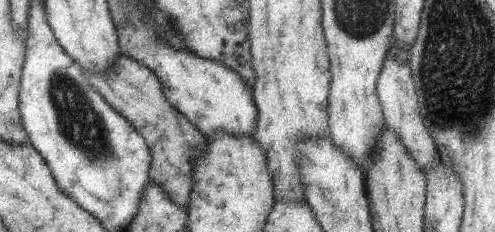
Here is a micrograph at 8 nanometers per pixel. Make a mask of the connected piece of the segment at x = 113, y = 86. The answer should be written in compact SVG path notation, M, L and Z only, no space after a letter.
M121 54L117 62L105 72L93 72L85 68L83 72L93 88L101 92L101 96L105 96L105 100L117 112L121 112L149 142L153 150L153 182L165 190L173 204L189 210L193 204L193 188L197 186L197 162L209 156L209 138L205 138L185 116L181 116L177 108L173 108L161 78L157 78L157 74L139 60Z

